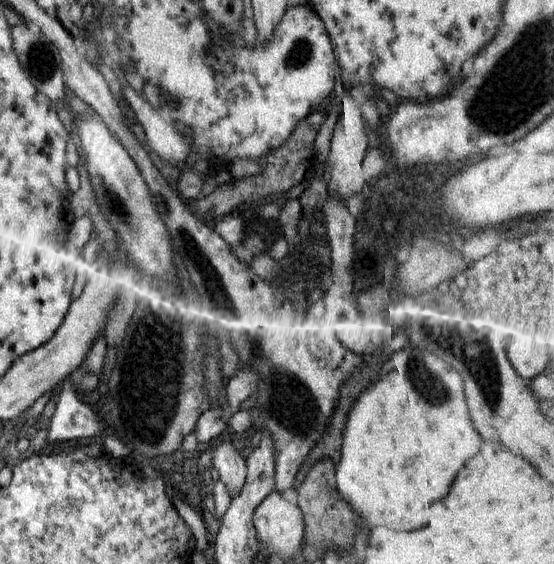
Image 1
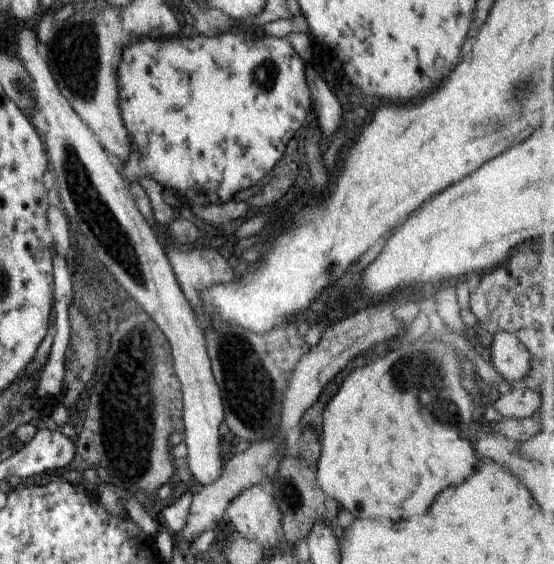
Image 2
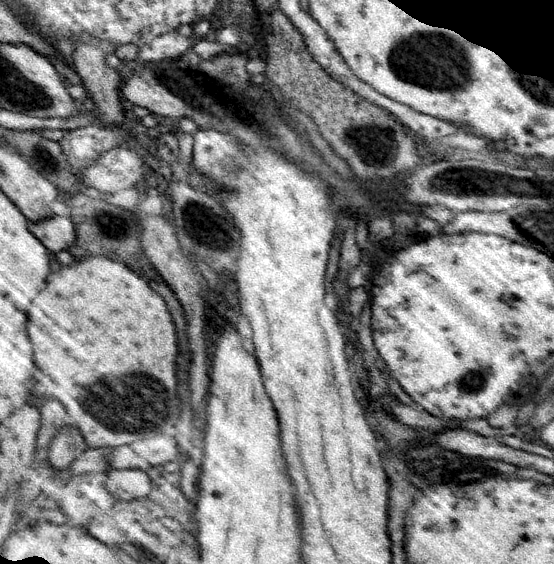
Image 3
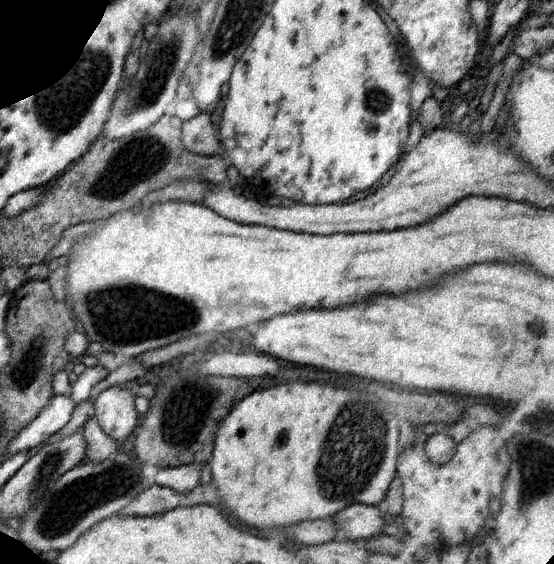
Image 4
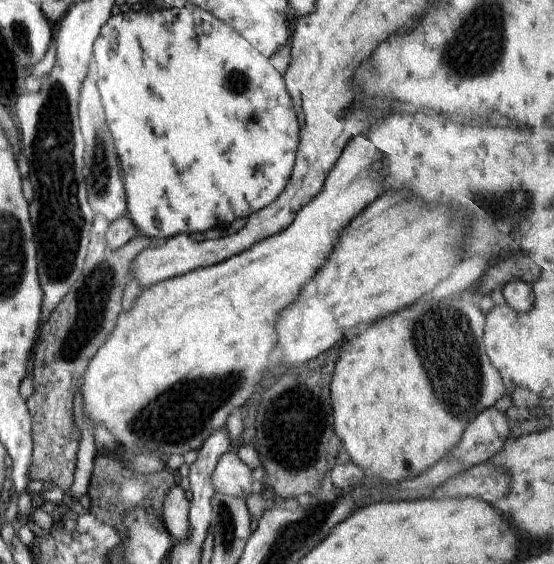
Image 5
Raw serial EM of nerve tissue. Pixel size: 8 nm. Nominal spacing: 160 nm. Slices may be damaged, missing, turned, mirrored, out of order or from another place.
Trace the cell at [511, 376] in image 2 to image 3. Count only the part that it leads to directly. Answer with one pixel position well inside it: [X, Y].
[125, 485]

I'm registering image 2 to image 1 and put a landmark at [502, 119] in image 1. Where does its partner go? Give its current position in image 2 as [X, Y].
[490, 140]

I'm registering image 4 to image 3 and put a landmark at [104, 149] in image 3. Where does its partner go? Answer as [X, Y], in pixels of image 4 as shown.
[91, 432]

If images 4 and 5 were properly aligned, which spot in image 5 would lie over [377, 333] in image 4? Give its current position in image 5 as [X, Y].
[396, 265]

